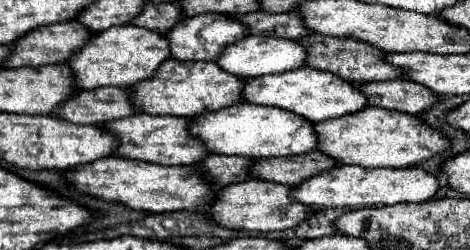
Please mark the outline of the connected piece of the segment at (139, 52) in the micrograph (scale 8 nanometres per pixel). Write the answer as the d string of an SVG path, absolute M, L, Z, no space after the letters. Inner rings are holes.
M120 25L94 35L92 41L88 41L88 45L84 45L84 49L76 53L68 65L72 67L80 89L98 89L106 85L132 87L148 81L154 73L158 73L160 65L170 59L170 41L166 35L136 25Z

